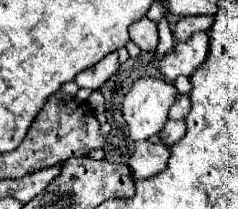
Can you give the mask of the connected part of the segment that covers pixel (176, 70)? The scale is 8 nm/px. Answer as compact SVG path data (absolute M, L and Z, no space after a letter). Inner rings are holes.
M205 31L193 35L187 41L179 41L163 59L161 75L167 81L175 81L177 75L191 75L209 54L209 35Z

